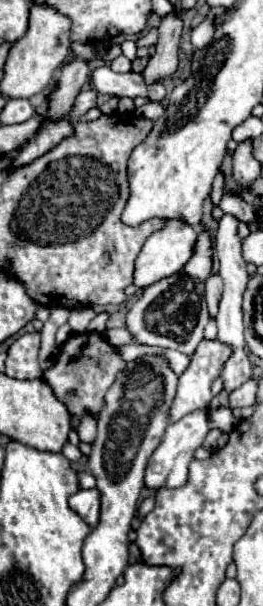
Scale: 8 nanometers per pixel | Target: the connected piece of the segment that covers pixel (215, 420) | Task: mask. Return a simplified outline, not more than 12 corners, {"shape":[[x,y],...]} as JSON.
{"shape":[[207,408],[165,430],[149,458],[145,486],[183,486],[211,428],[231,432],[229,408]]}

